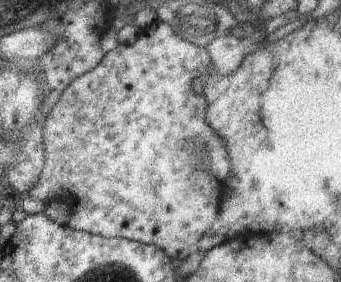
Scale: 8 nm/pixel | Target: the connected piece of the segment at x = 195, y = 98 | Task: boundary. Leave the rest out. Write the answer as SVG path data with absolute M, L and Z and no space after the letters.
M157 20L153 24L143 25L142 32L136 41L130 45L117 45L112 51L105 53L100 63L88 73L75 79L64 90L60 101L53 107L50 116L42 123L43 142L45 145L45 164L39 175L38 183L29 191L28 195L33 200L42 200L49 203L52 200L66 201L73 213L68 223L71 228L87 231L102 237L126 238L150 244L164 250L176 263L183 262L191 256L200 239L210 231L212 223L218 217L218 199L220 199L220 187L228 179L231 161L225 148L225 141L208 125L206 121L207 99L205 96L193 90L194 79L203 74L212 74L215 65L207 49L189 41L182 40L166 23Z

